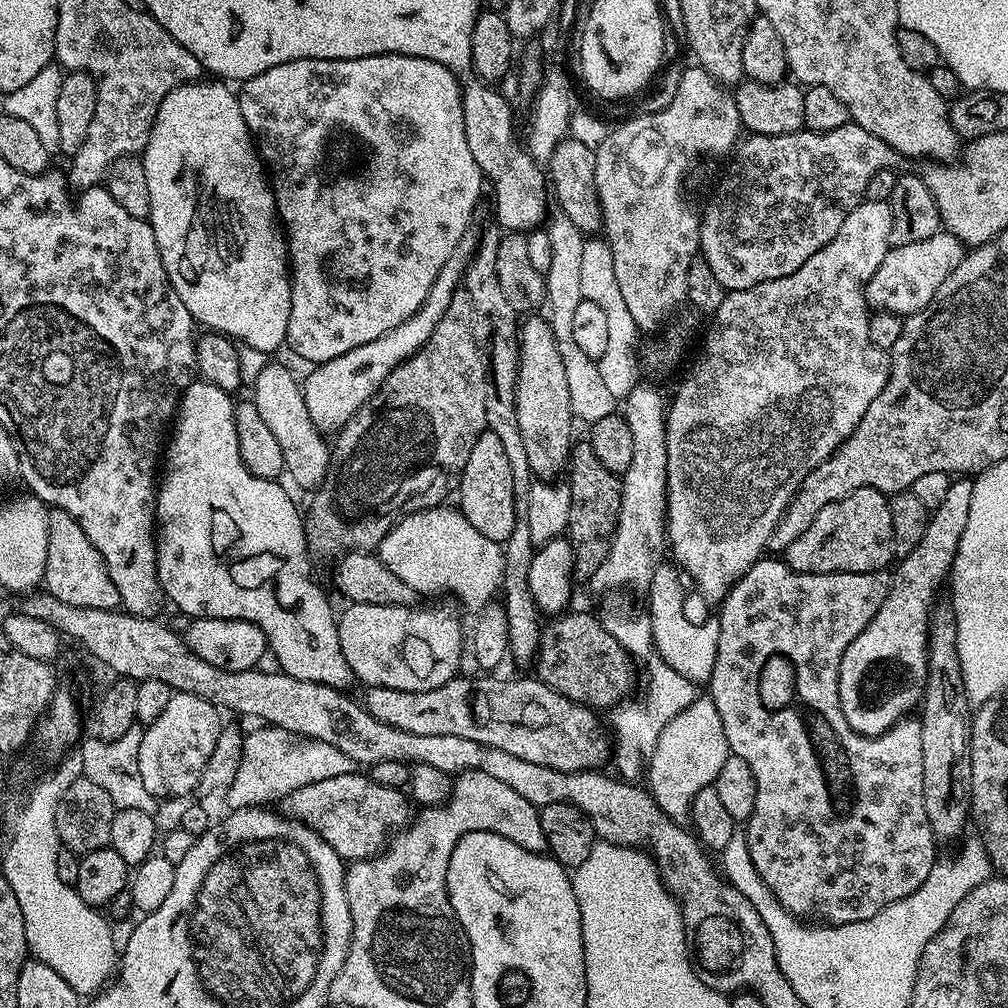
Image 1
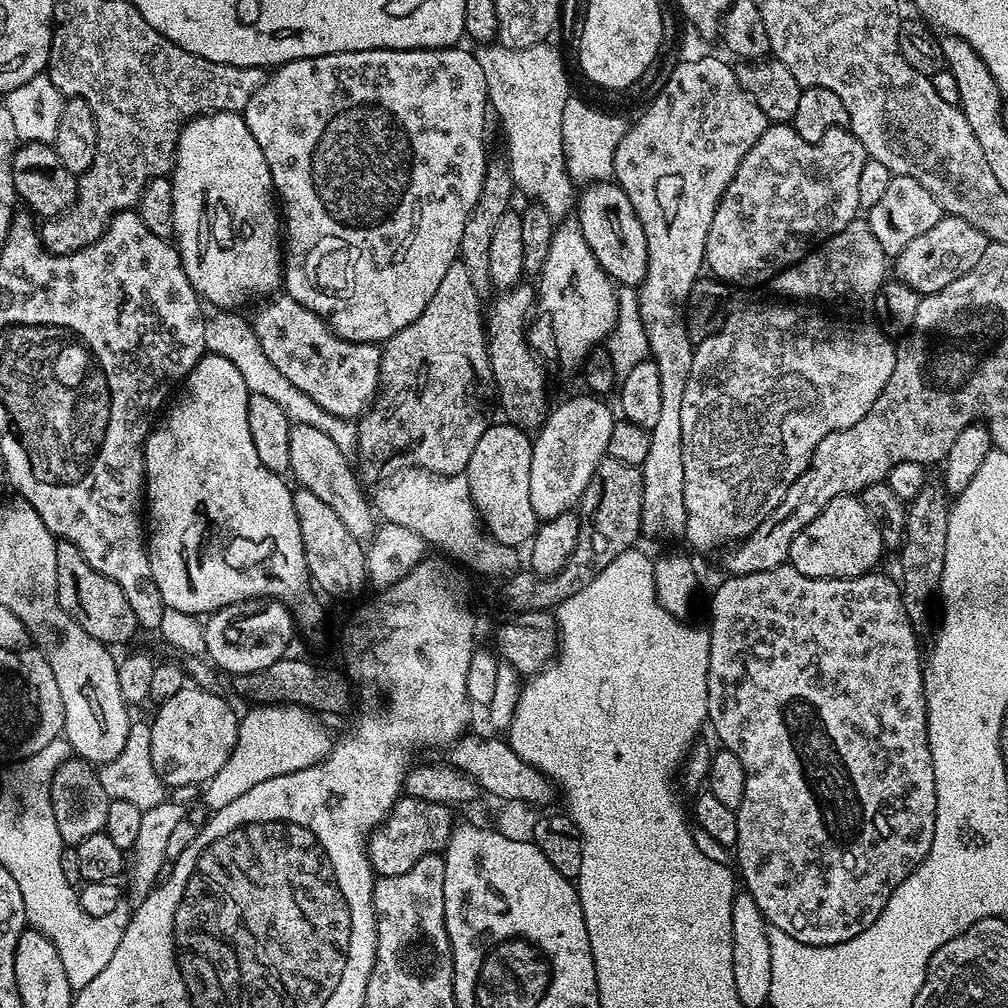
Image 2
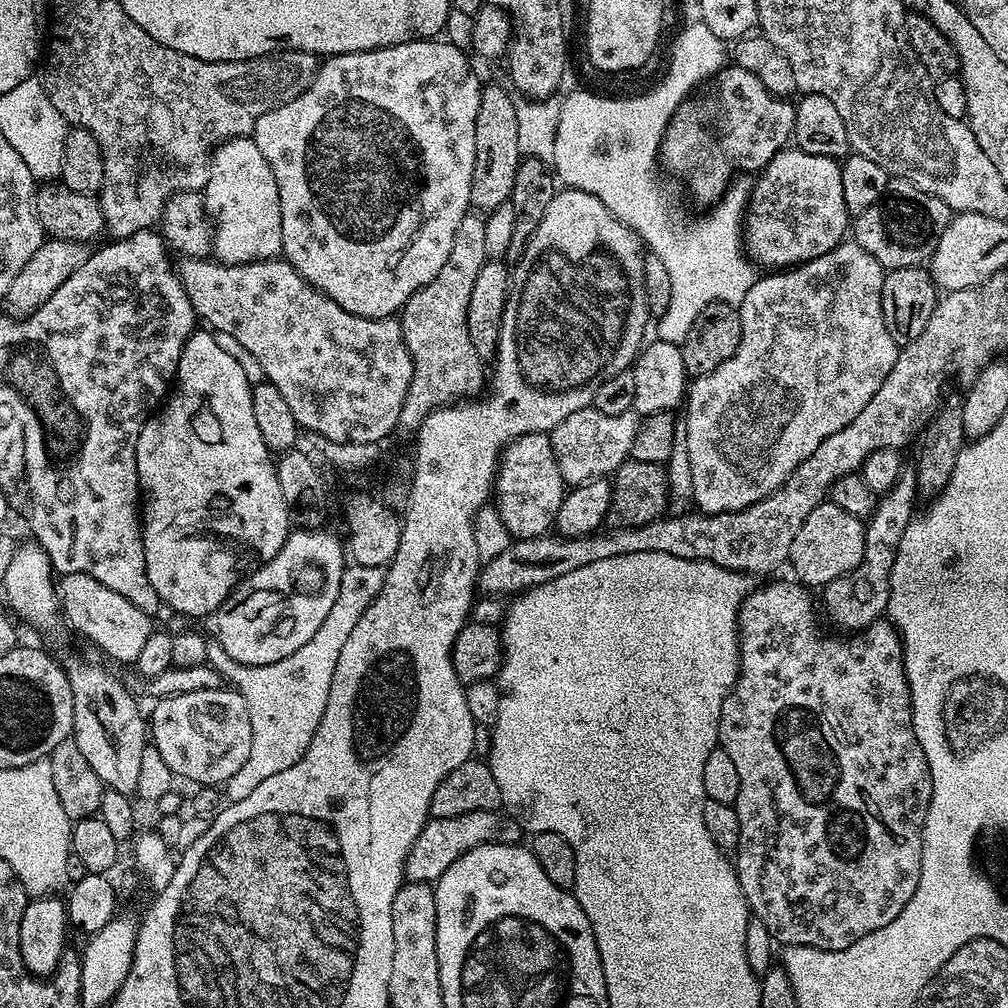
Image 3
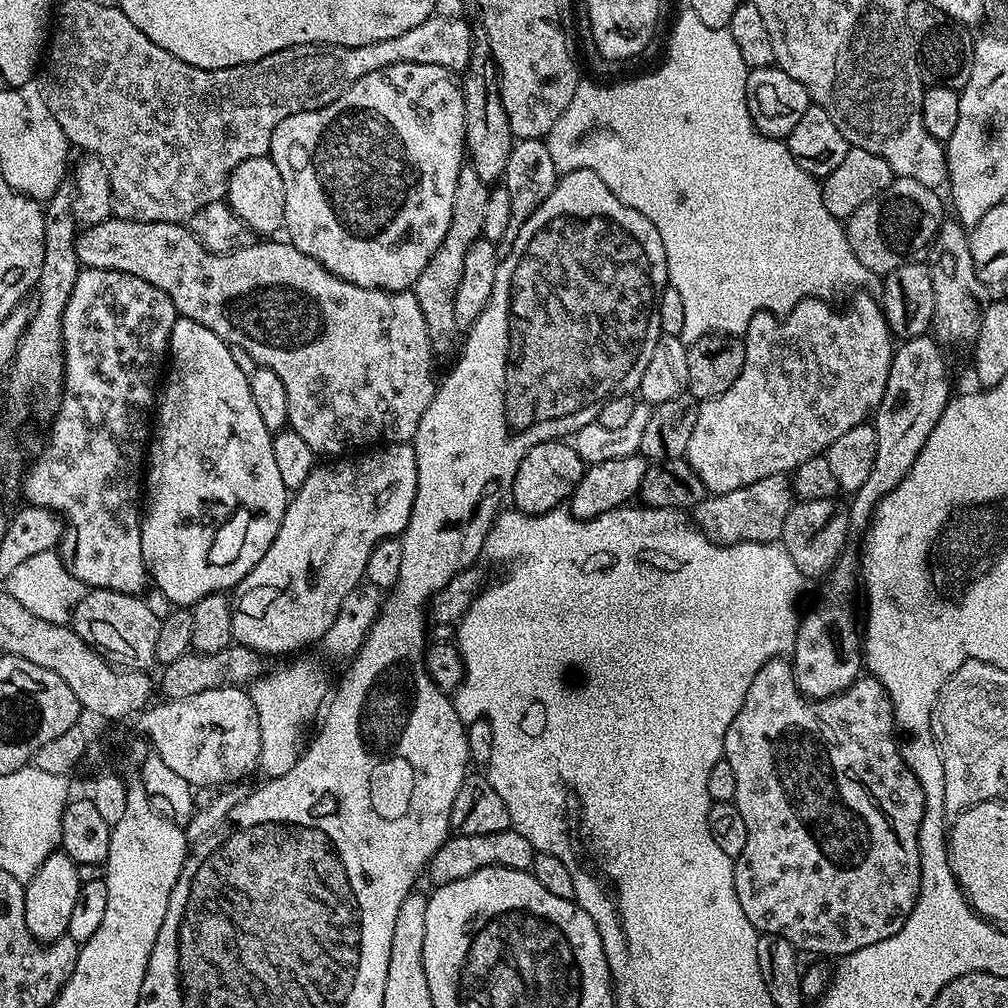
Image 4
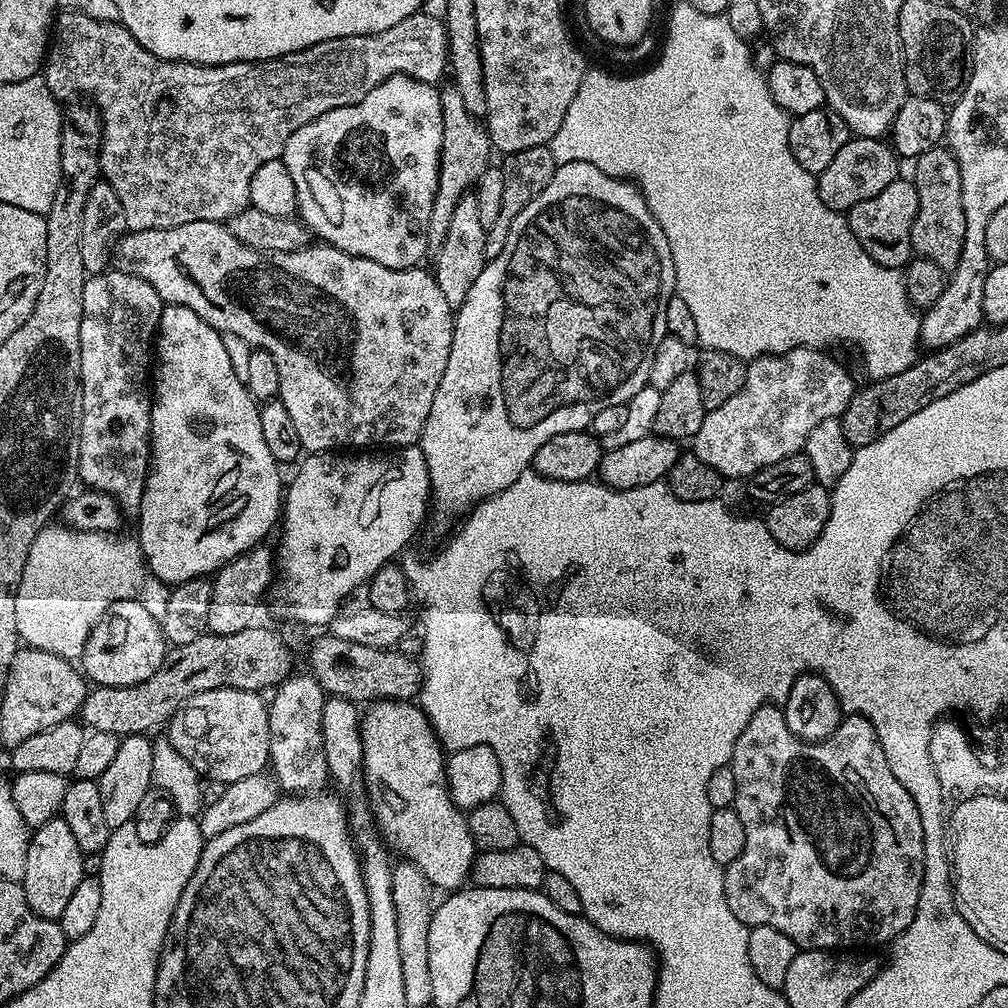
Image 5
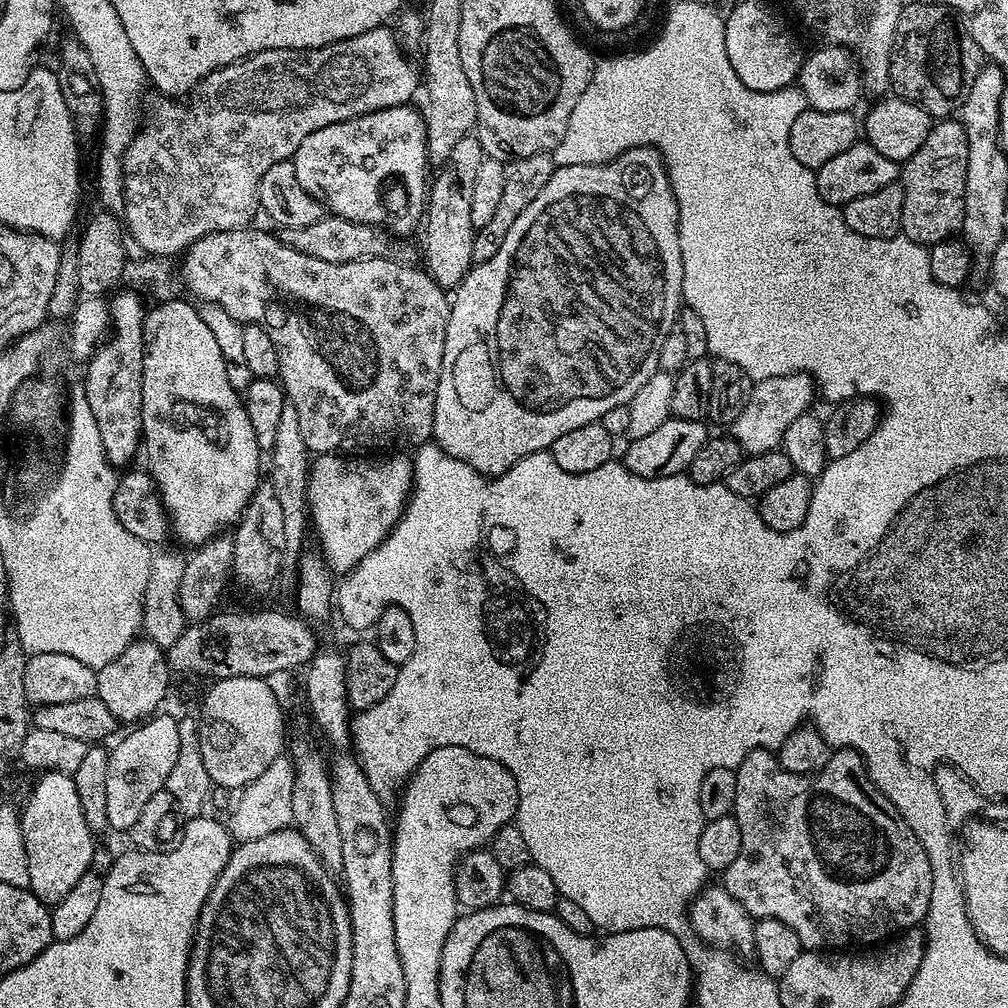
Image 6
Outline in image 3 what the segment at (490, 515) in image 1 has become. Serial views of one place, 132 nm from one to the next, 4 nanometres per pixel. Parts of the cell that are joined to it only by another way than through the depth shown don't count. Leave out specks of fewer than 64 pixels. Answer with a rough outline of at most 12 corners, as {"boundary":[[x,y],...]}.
{"boundary":[[549,433],[504,447],[494,507],[512,538],[549,535],[565,491]]}

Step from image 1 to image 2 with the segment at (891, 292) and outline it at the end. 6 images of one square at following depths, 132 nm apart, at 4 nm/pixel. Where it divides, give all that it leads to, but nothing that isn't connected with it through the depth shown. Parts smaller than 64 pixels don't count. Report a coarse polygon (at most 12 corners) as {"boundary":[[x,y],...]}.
{"boundary":[[941,215],[895,256],[895,279],[932,296],[974,270],[982,230]]}

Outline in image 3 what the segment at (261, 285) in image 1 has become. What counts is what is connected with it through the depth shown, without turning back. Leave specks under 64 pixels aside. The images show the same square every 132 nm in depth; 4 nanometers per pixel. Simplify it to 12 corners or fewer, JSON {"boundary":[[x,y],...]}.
{"boundary":[[246,136],[212,154],[202,190],[214,256],[282,252],[278,182]]}

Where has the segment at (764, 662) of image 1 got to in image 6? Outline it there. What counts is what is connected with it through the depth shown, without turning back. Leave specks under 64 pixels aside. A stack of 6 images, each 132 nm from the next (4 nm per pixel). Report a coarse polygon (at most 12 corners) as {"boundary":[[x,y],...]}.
{"boundary":[[838,748],[734,770],[722,886],[804,950],[876,946],[930,906],[930,858]]}

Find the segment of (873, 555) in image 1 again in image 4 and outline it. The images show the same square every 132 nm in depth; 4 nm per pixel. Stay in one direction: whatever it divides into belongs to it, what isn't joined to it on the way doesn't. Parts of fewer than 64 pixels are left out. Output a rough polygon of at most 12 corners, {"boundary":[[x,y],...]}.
{"boundary":[[835,499],[802,500],[780,540],[801,577],[823,577],[850,529]]}

